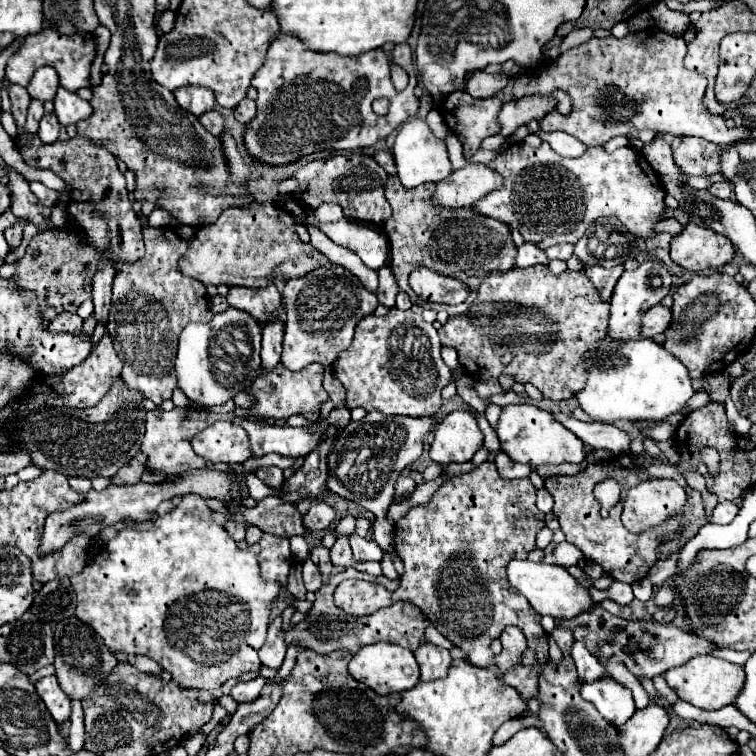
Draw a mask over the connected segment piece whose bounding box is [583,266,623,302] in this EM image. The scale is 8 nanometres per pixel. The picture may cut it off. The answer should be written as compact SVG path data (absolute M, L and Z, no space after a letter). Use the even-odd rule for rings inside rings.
M587 266L583 268L583 274L595 284L595 288L599 290L601 302L609 302L611 300L611 292L617 284L617 280L623 274L623 266L615 266L615 268L599 268L599 266Z

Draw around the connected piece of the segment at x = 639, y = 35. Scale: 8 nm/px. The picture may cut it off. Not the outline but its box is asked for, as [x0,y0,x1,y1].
[513,28,749,146]

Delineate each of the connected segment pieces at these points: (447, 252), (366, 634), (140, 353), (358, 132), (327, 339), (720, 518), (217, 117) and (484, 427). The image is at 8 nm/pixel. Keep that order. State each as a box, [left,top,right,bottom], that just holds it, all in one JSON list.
[[383,176,515,306],[283,568,429,654],[107,226,211,406],[245,34,419,164],[281,266,377,370],[711,500,737,524],[199,110,225,136],[467,406,501,454]]

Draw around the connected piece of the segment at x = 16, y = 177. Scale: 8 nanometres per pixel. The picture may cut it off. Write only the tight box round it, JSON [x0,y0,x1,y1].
[7,168,51,228]

